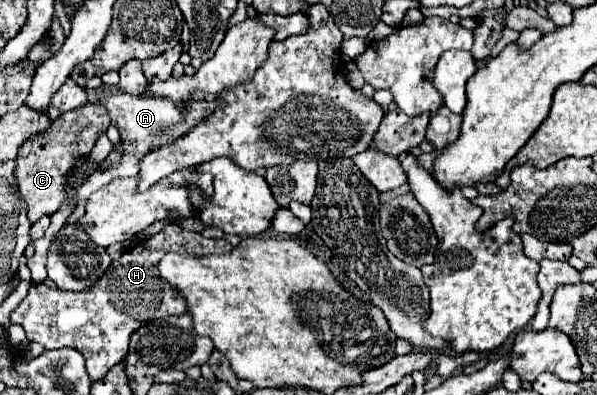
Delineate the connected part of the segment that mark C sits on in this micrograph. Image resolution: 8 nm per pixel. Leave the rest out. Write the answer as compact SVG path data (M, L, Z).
M84 104L76 110L60 114L44 134L36 134L36 138L28 138L24 146L20 146L20 154L16 156L16 184L18 190L28 204L28 220L36 222L42 216L54 214L66 198L64 176L72 170L76 160L84 154L90 154L94 142L106 128L110 126L108 112L102 104Z

